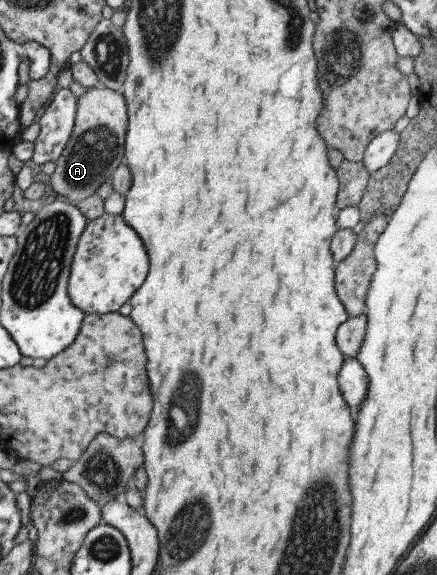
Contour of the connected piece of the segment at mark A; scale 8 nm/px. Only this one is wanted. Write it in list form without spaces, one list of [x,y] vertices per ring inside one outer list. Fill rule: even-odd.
[[[97,86],[85,89],[85,92],[76,98],[75,120],[65,148],[55,160],[55,168],[49,174],[47,182],[55,194],[59,194],[69,200],[69,204],[77,206],[84,198],[95,195],[97,188],[103,183],[110,183],[113,172],[123,162],[124,138],[125,138],[125,108],[126,104],[122,93]]]

